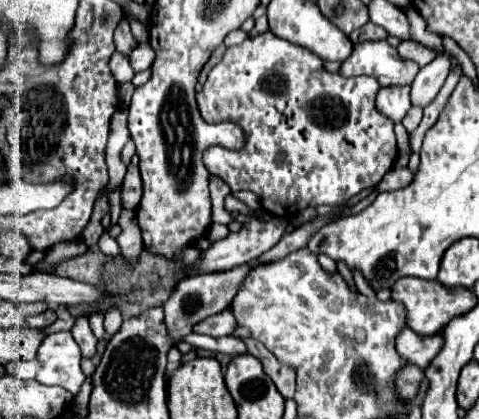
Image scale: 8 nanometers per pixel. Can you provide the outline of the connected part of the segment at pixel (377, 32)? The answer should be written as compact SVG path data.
M367 22L367 24L361 28L361 32L363 32L363 36L365 36L367 40L383 40L383 38L387 38L387 32L385 32L381 26L371 24L371 22Z

